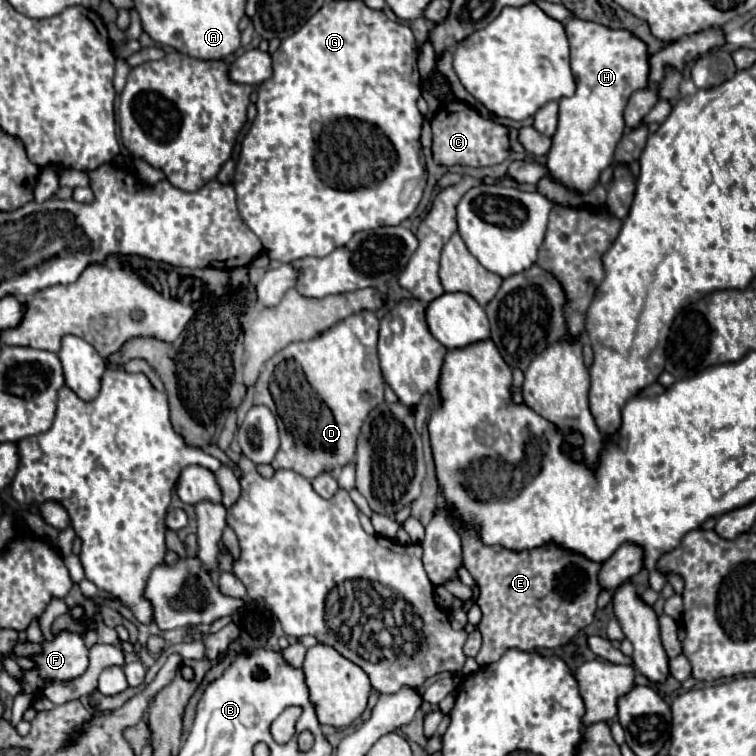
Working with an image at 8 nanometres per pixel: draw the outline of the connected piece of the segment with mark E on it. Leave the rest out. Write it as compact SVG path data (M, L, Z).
M452 508L446 520L462 540L462 562L478 586L476 604L482 610L482 620L478 624L482 632L482 648L476 656L478 666L498 662L510 648L520 652L554 650L592 624L596 598L602 592L598 580L600 562L588 560L584 554L554 542L520 552L502 546L488 548L478 536L480 528L454 516Z

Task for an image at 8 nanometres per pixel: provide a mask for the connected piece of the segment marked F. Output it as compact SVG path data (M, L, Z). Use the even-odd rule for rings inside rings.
M62 630L54 636L54 640L42 640L42 642L16 642L14 648L12 648L12 654L10 658L26 658L26 660L32 660L34 662L34 668L30 670L22 670L22 680L20 680L20 686L24 690L24 694L42 694L44 688L50 684L50 682L70 682L70 680L76 680L80 678L86 668L88 668L88 662L90 662L90 650L84 642L84 636L80 634L72 634L68 630Z

